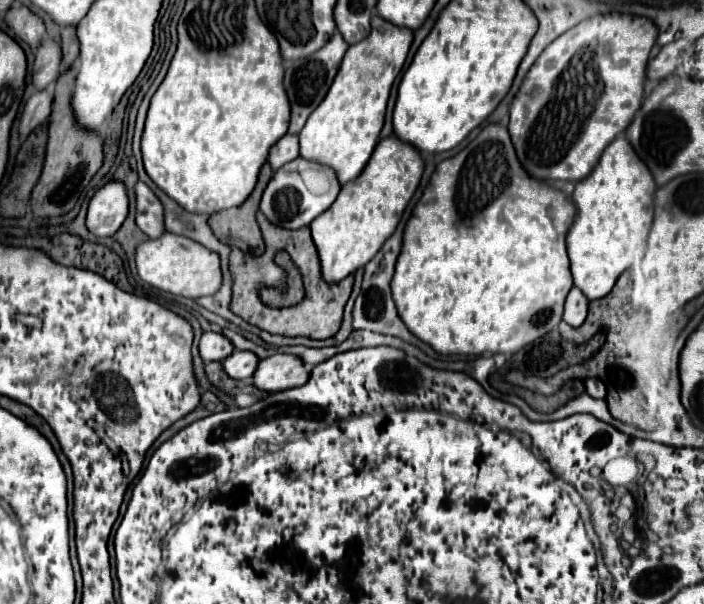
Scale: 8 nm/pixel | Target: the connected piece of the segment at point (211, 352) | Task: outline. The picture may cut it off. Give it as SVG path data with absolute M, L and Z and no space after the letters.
M206 332L200 340L200 356L204 362L212 360L224 360L234 352L234 344L224 336L216 332Z

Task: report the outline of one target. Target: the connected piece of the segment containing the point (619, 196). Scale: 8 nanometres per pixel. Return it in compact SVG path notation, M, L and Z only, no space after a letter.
M620 134L604 150L592 174L576 182L572 200L578 206L578 216L568 232L566 246L574 284L578 288L572 286L568 292L562 316L562 320L570 326L580 326L588 314L588 300L604 298L612 290L618 276L632 266L634 258L644 256L654 216L654 192L654 176L638 158L624 134Z

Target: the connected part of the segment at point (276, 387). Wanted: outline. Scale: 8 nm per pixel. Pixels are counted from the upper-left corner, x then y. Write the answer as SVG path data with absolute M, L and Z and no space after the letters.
M274 354L260 360L254 384L264 392L280 392L306 384L310 378L304 362L294 354Z

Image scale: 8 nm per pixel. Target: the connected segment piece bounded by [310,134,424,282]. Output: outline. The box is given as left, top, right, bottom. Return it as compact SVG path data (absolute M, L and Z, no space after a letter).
M390 134L376 144L360 176L346 182L334 204L310 224L326 282L340 282L370 262L370 256L382 248L398 226L406 204L420 184L422 172L424 160L420 152L414 150L412 144L400 140L396 134Z

